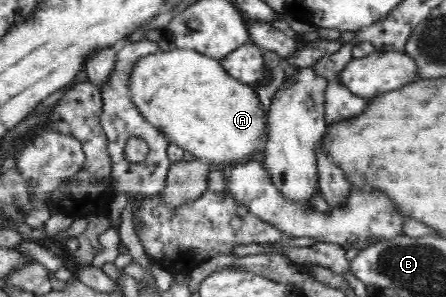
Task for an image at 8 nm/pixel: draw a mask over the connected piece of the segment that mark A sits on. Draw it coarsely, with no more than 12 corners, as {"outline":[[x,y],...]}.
{"outline":[[173,47],[128,93],[187,157],[247,163],[267,135],[255,87]]}

